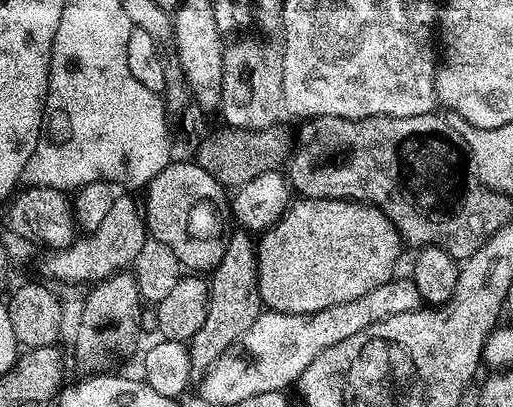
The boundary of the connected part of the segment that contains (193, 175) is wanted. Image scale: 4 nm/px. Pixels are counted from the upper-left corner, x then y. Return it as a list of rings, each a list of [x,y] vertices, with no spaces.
[[[190,159],[169,163],[145,185],[147,197],[141,200],[141,216],[150,239],[169,246],[184,269],[210,270],[225,254],[229,229],[229,200],[225,189]]]

